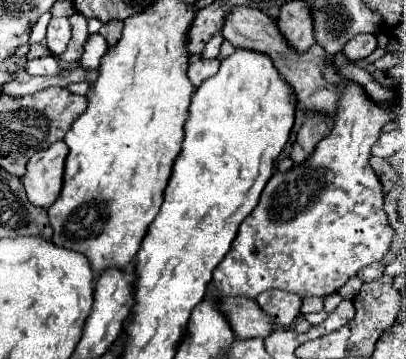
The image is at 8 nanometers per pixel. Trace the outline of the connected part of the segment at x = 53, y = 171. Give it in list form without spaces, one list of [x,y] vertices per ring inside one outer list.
[[[54,142],[54,146],[34,154],[28,162],[28,170],[22,176],[26,196],[34,206],[50,208],[62,192],[64,162],[68,156],[66,142]]]

